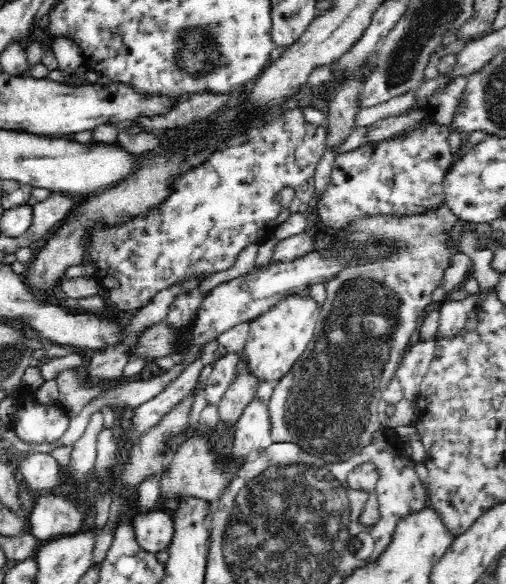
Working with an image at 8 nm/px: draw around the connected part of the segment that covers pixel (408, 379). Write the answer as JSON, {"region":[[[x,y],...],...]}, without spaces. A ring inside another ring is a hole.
{"region":[[[414,339],[397,366],[396,377],[402,384],[405,399],[415,400],[431,360],[435,358],[435,339]]]}

